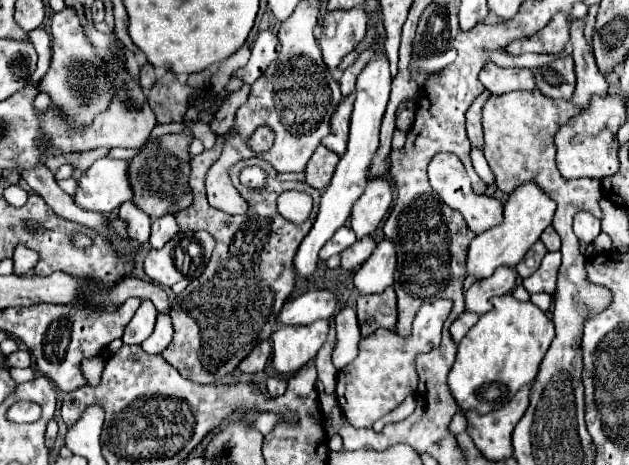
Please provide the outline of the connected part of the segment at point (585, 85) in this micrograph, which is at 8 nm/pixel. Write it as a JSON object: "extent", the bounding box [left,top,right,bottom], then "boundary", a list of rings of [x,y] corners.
{"extent":[570,18,608,108],"boundary":[[[578,18],[572,20],[570,42],[572,42],[572,56],[576,62],[576,90],[570,102],[574,102],[580,108],[586,108],[586,102],[590,102],[594,94],[608,92],[608,84],[594,62],[590,44],[584,38],[584,20],[578,20]]]}

